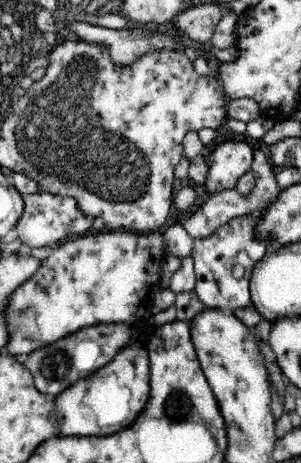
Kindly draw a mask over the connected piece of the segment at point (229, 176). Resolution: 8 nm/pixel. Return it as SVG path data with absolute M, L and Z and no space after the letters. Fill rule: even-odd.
M222 142L208 157L206 187L212 194L222 189L236 188L238 179L251 172L254 150L246 142Z

